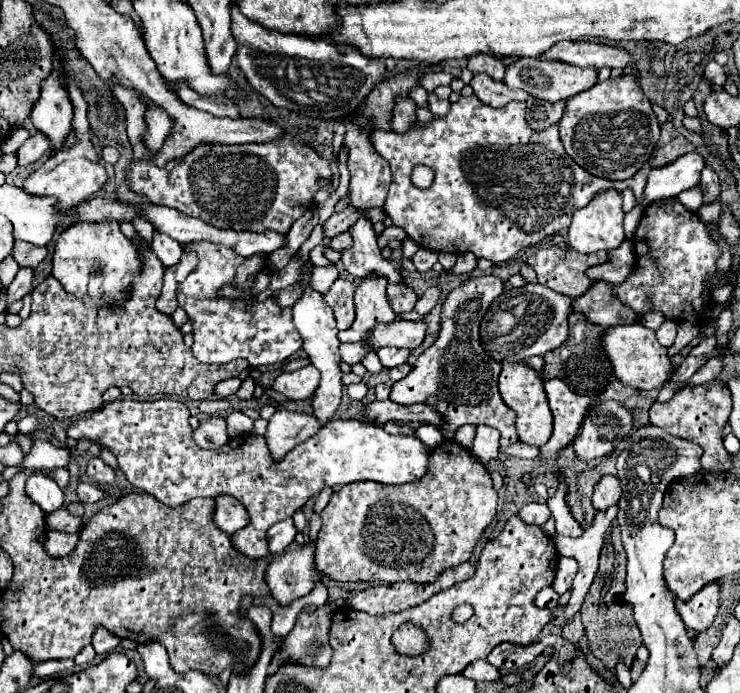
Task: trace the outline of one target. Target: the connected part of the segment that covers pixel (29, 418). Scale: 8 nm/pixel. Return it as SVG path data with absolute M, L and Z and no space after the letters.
M27 414L23 420L19 420L19 432L21 434L29 434L29 432L37 430L39 422L41 422L41 418L37 418L35 414Z

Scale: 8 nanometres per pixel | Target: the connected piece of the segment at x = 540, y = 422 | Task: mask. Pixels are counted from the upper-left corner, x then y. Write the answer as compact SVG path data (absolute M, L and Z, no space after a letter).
M505 364L499 374L499 392L503 402L517 414L515 428L519 440L537 448L545 446L553 434L553 424L551 410L547 408L547 396L543 396L543 380L539 378L539 374L531 370L527 364Z

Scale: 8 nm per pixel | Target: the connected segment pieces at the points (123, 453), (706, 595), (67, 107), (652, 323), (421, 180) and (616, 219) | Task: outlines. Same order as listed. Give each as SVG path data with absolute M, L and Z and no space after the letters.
M119 398L115 402L109 402L99 408L95 414L89 414L83 420L77 420L69 426L69 436L89 438L93 442L99 442L107 446L115 456L125 472L127 480L147 494L155 496L159 502L167 506L181 506L187 500L193 500L193 496L219 496L219 494L231 494L235 496L249 514L249 524L235 534L231 534L231 544L235 550L239 550L247 558L263 558L269 554L267 546L267 530L289 516L293 516L295 510L299 510L311 496L319 494L325 486L343 486L359 480L375 480L383 484L405 484L419 480L427 472L427 456L429 450L415 438L415 436L391 436L381 426L367 424L361 420L331 420L327 422L315 436L305 440L303 444L295 446L291 452L287 452L281 460L273 460L265 436L237 436L231 438L225 446L217 450L201 450L193 438L191 438L191 426L189 426L189 408L181 400L161 398L151 402L139 402L139 400L127 400Z
M707 584L701 588L691 600L679 600L675 598L675 610L679 612L681 620L689 630L703 632L711 626L713 616L719 608L719 584Z
M57 68L41 82L41 96L33 106L31 120L33 126L51 140L55 150L63 146L63 140L71 130L73 104L69 100L69 92L61 84Z
M651 310L649 314L646 314L643 318L640 319L640 322L647 326L648 328L651 328L653 330L658 330L662 323L664 322L665 317L661 312L656 310Z
M417 165L411 175L411 180L415 186L421 189L428 188L434 178L434 172L425 165Z
M613 188L595 194L593 200L585 208L579 208L573 214L573 220L571 220L571 226L567 232L567 244L581 254L591 254L591 252L599 252L599 250L613 250L623 240L625 240L625 232L623 232L621 194Z

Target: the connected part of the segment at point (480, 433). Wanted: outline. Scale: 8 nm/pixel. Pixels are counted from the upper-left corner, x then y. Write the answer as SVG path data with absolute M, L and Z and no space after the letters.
M477 426L477 436L473 440L471 452L485 464L499 454L499 432L491 426Z

